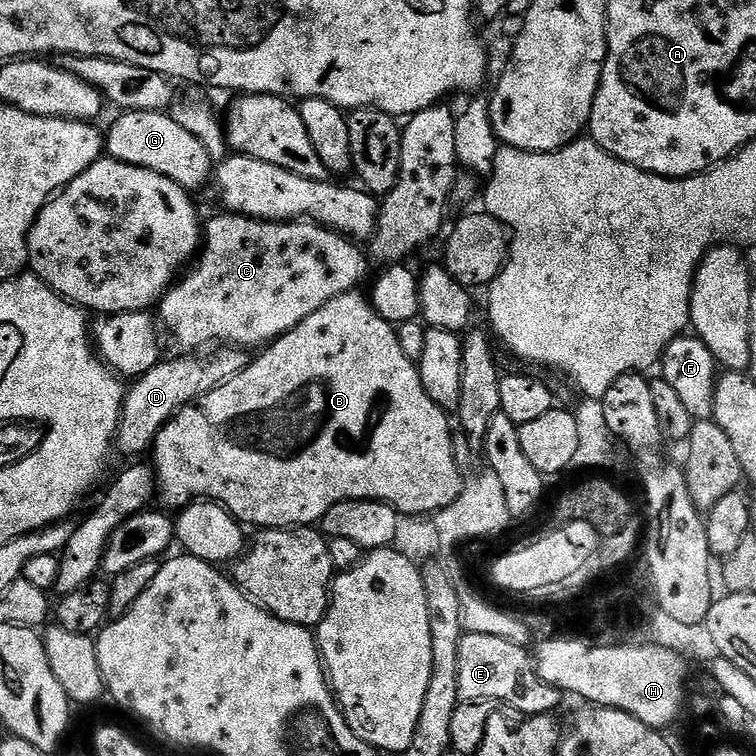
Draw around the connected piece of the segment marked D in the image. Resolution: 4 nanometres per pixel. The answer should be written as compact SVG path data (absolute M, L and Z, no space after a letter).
M224 346L213 352L216 352L213 356L188 354L180 358L184 360L161 359L146 374L131 381L132 388L130 384L125 391L120 421L116 427L114 448L117 453L120 451L124 456L136 456L132 458L143 457L140 455L143 452L145 455L151 449L152 441L166 426L166 422L175 418L185 406L201 400L206 394L210 394L210 390L230 382L230 378L249 366L249 353L235 346Z

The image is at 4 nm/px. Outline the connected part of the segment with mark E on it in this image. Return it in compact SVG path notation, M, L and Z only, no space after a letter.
M482 633L465 634L458 646L458 694L461 701L497 700L500 704L509 704L524 718L555 713L562 693L538 675L535 659L526 653L524 646L515 645L506 638Z

